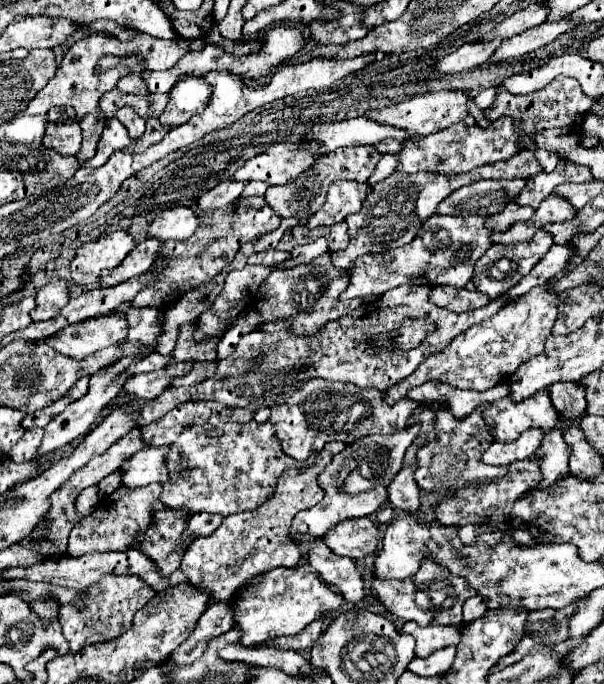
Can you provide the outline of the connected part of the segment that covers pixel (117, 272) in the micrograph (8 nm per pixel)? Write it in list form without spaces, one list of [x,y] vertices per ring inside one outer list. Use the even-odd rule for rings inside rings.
[[[148,238],[148,240],[140,242],[128,254],[128,258],[122,260],[120,266],[102,272],[102,276],[100,276],[102,278],[102,284],[104,286],[116,286],[116,284],[120,284],[124,280],[130,280],[134,276],[142,276],[154,264],[156,254],[158,254],[158,248],[160,248],[160,240],[156,240],[156,238]]]

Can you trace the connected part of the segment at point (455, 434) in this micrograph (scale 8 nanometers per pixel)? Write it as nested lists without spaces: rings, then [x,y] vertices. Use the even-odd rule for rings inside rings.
[[[482,404],[472,416],[464,418],[464,420],[454,420],[452,412],[448,412],[448,408],[436,408],[436,430],[438,436],[434,442],[428,442],[426,448],[418,450],[418,470],[416,470],[416,482],[422,490],[426,492],[440,492],[440,494],[448,494],[454,492],[456,488],[464,488],[464,484],[472,484],[476,480],[496,480],[500,476],[504,476],[504,472],[508,472],[506,466],[488,466],[480,460],[480,452],[484,452],[484,448],[488,448],[488,444],[492,444],[492,434],[488,432],[488,426],[484,424],[482,418],[482,408],[486,404]]]

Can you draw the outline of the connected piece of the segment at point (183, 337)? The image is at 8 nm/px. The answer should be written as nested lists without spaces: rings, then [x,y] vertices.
[[[198,320],[186,322],[180,326],[178,342],[176,342],[176,348],[172,352],[168,366],[178,364],[178,362],[212,362],[212,360],[216,360],[216,346],[220,340],[218,338],[206,338],[202,342],[194,340],[196,328],[198,328]]]

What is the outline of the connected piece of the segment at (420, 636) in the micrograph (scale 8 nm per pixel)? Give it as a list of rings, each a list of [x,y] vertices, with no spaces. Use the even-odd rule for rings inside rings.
[[[404,622],[400,632],[414,636],[414,654],[418,658],[426,658],[444,646],[456,646],[460,642],[460,630],[454,626],[418,626],[416,622]]]

